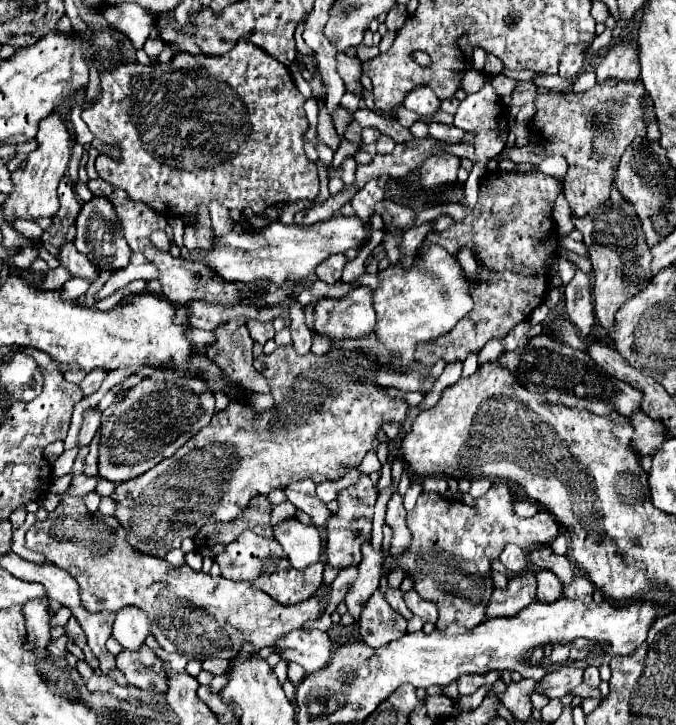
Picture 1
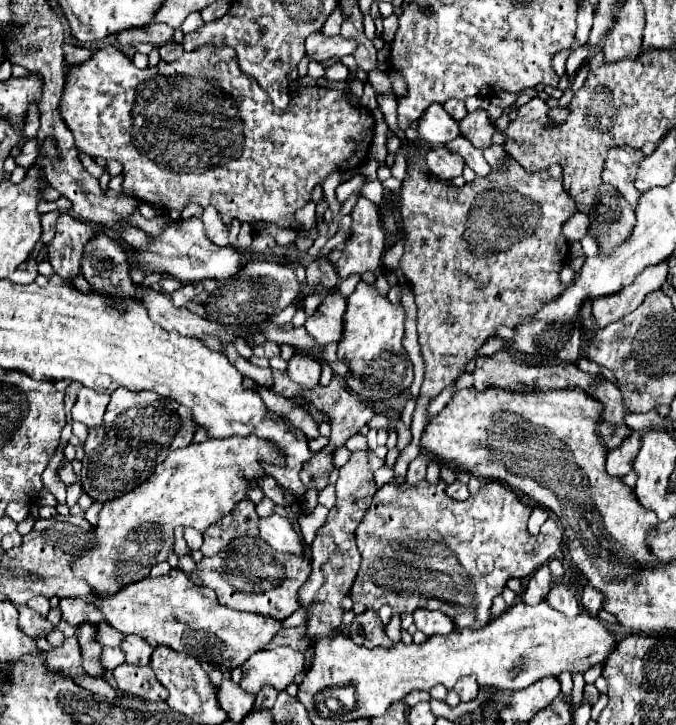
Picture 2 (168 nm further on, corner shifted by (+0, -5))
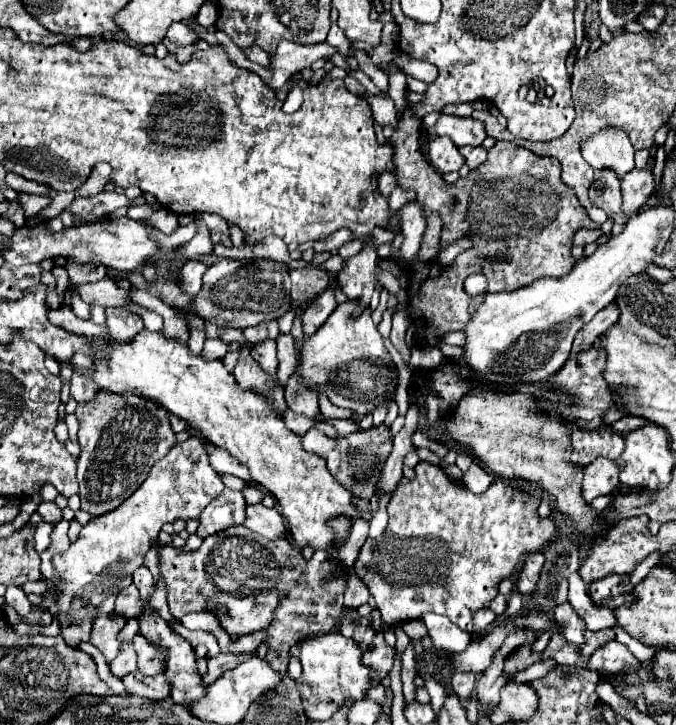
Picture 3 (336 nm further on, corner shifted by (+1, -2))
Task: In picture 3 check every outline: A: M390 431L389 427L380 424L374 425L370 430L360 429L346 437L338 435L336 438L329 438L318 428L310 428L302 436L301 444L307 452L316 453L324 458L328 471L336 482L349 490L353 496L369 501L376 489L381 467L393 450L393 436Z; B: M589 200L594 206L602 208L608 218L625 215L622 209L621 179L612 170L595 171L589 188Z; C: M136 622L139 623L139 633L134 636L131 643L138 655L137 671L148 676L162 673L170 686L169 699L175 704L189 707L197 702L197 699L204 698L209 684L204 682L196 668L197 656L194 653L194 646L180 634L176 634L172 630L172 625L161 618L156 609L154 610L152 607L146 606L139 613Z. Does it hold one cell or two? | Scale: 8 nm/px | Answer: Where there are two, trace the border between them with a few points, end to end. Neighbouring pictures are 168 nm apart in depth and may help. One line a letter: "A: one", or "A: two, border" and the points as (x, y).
A: one
B: one
C: two, border (139, 632), (164, 656), (162, 672)

